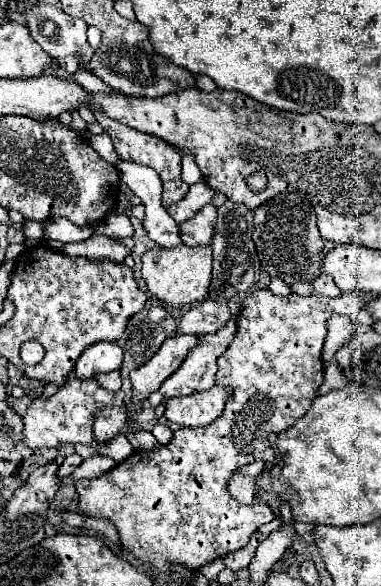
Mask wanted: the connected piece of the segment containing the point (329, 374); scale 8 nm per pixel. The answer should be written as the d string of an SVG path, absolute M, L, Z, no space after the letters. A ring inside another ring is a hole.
M333 360L333 362L329 362L329 366L325 368L325 382L319 386L317 394L327 394L327 392L331 392L331 390L345 388L347 384L349 384L349 380L343 376L341 366Z

